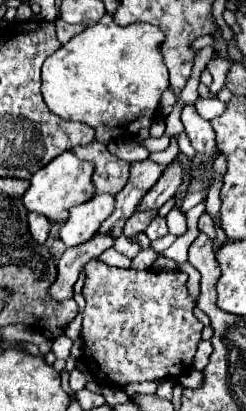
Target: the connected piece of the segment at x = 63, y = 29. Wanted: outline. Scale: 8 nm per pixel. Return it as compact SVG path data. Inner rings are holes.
M61 18L57 20L57 38L59 38L59 42L61 42L61 44L67 44L75 34L79 34L79 32L83 32L83 30L85 30L85 26L83 26L83 24L73 26L73 24L63 22Z

